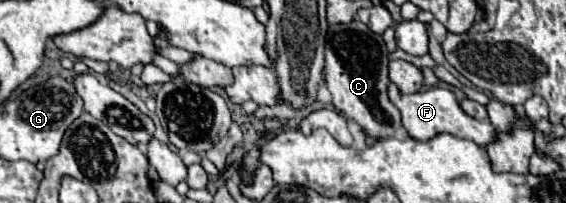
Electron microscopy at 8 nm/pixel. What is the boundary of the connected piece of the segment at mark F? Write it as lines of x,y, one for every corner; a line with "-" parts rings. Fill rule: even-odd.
389,86
389,98
397,106
397,110
401,112
401,120
403,120
403,126
407,128
409,136
415,140
429,140
441,132
447,132
457,138
471,140
477,146
487,146
497,136
497,130
491,126
489,120
481,122
481,120
467,116
459,108
453,92
447,88
431,88
431,90
415,92
415,94
399,94
399,90
395,90
395,86

